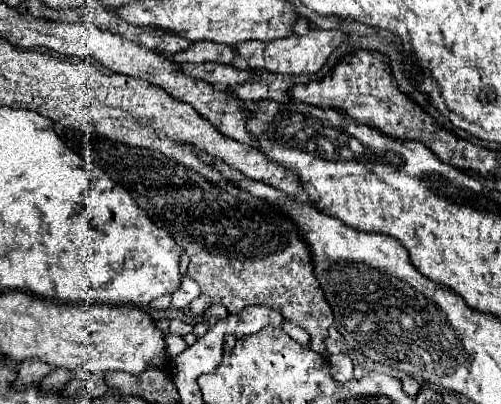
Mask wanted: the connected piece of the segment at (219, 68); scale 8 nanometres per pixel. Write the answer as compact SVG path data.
M179 63L179 69L193 79L203 79L221 89L235 87L257 77L255 71L237 69L233 65L223 65L223 63Z

